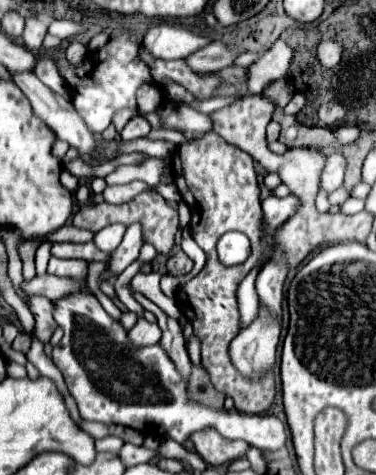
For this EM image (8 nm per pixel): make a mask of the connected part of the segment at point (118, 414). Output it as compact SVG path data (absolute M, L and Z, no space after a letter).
M70 294L62 300L56 302L54 310L54 320L58 326L62 326L64 336L62 342L52 348L52 362L56 368L62 372L64 382L72 394L72 398L78 404L80 416L88 422L102 422L102 424L120 424L134 428L142 432L144 436L154 436L154 438L174 438L176 442L184 442L190 434L206 430L206 428L216 428L224 438L228 440L246 440L248 444L260 448L260 450L282 450L286 448L288 440L288 428L286 424L268 414L244 414L240 410L224 410L224 408L212 408L202 402L190 400L188 392L188 382L180 378L180 372L176 366L172 366L172 360L160 346L134 346L128 338L128 332L120 324L120 320L114 320L104 312L96 296L88 294Z

